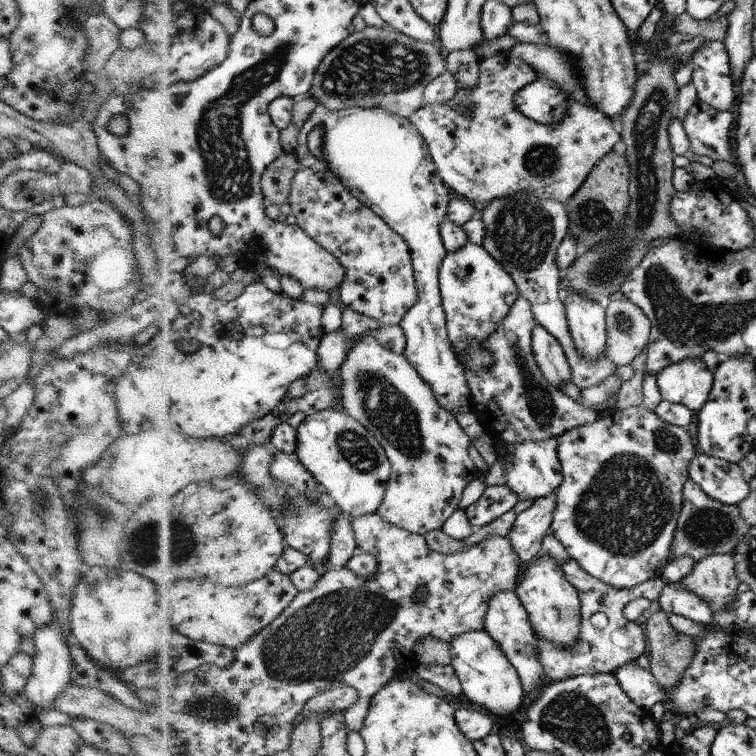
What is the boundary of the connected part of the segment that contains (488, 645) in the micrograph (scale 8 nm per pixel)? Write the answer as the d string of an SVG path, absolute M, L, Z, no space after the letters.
M486 630L460 634L449 642L451 666L461 682L463 694L472 704L490 712L491 716L508 716L518 710L522 703L526 703L526 694L518 671L512 666L499 643Z

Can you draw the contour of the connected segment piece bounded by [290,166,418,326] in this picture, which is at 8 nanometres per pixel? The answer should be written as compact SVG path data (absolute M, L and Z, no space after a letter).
M301 166L294 181L294 192L290 195L290 200L296 216L300 218L300 226L348 268L348 280L341 288L342 305L375 318L381 325L401 325L408 316L408 310L418 300L411 261L412 252L404 235L398 234L371 206L352 194L332 170L316 172L312 168Z

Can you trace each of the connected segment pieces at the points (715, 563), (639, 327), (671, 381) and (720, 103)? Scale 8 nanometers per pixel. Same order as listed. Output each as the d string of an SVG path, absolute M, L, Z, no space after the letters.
M711 555L697 562L684 583L672 583L700 595L716 608L724 608L736 600L740 583L734 570L731 555Z
M629 300L608 301L605 307L607 357L616 367L630 364L648 344L651 319Z
M684 358L656 374L662 400L683 404L696 414L706 404L713 385L713 372L700 358Z
M703 42L690 60L694 65L691 82L696 86L698 100L716 110L730 110L736 102L736 92L726 44Z

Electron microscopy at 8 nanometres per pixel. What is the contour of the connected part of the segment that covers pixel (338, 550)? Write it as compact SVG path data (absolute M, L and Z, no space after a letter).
M345 513L336 518L328 567L337 569L348 567L354 555L360 551L352 519Z

